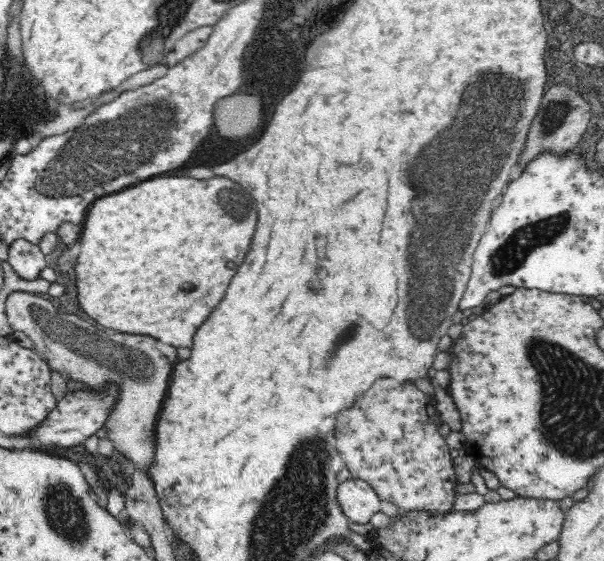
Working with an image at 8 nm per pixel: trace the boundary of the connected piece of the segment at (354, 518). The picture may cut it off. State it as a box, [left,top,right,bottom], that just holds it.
[337,478,381,523]

